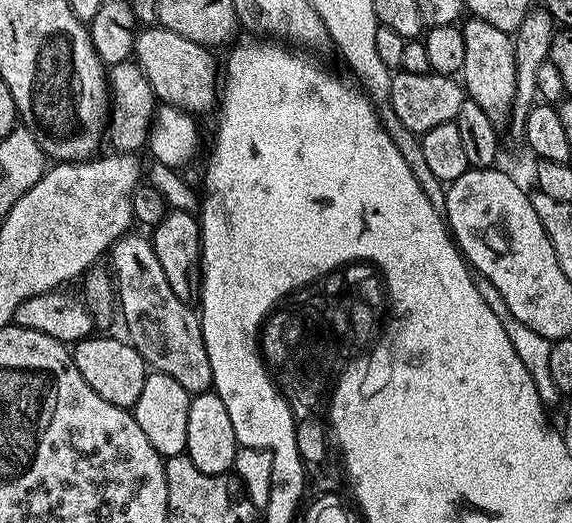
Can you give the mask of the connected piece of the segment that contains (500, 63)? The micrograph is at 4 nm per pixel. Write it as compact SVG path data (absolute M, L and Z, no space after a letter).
M474 17L464 18L461 30L465 39L465 65L461 72L461 83L465 88L466 98L481 105L481 109L485 109L485 113L489 113L491 119L506 120L512 105L514 89L517 87L512 36L497 29L497 25L489 25L489 21Z

